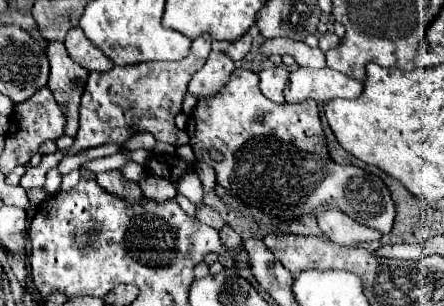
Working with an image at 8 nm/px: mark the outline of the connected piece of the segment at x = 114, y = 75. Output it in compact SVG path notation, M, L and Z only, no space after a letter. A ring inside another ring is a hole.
M203 33L191 43L191 53L177 63L135 63L135 65L115 65L107 73L91 73L81 97L79 107L79 131L75 135L75 143L69 151L57 151L55 155L43 155L37 167L29 167L21 177L21 187L43 187L43 177L49 169L57 167L59 161L67 155L77 155L89 147L99 147L105 143L125 143L129 137L149 131L157 141L175 143L177 127L173 123L175 115L181 111L183 95L187 93L187 83L203 67L209 51L211 51L211 35ZM129 117L129 129L127 129Z

